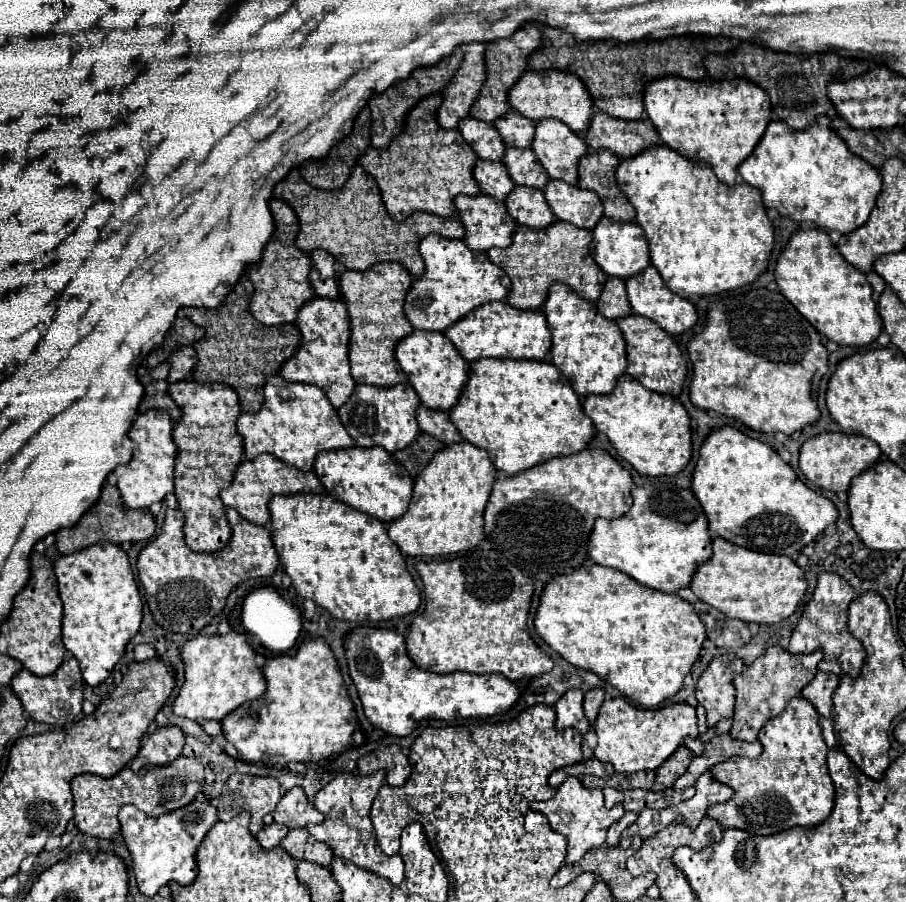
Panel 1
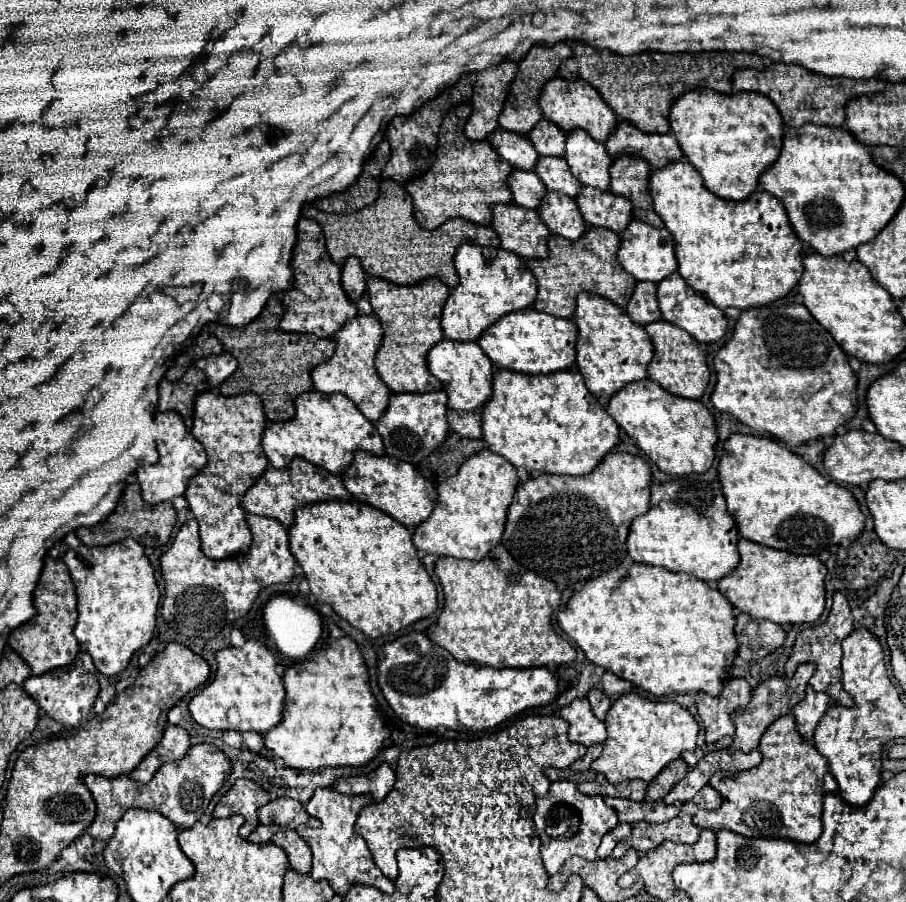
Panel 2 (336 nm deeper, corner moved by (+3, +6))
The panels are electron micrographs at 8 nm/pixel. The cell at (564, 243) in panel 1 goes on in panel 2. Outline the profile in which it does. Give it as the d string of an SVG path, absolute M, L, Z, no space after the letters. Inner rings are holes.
M588 227L588 231L578 241L552 235L548 241L550 255L546 259L528 261L528 269L538 279L538 297L534 301L534 309L556 317L572 319L576 307L576 295L580 291L596 293L620 307L626 307L638 281L632 279L632 275L628 275L620 267L620 263L616 263L618 247L620 247L620 235L604 227Z

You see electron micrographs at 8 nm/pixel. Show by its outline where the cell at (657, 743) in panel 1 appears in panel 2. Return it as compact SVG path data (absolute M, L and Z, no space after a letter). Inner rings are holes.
M636 693L622 695L606 715L606 729L608 739L602 745L602 755L590 767L604 773L614 785L632 779L652 781L670 761L678 759L682 751L696 749L698 723L684 707L672 701L648 701Z

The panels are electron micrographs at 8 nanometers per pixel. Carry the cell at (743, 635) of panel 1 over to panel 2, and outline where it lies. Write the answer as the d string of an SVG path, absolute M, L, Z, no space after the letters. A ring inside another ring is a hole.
M740 613L736 623L736 639L740 643L738 657L744 661L758 661L770 655L776 647L784 645L786 631L778 623L758 621L746 613Z

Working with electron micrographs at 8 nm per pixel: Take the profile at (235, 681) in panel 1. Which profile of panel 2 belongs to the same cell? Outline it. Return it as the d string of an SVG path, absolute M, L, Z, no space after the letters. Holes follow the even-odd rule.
M248 639L244 647L226 647L216 653L218 673L196 697L192 697L188 709L194 721L206 729L216 731L256 731L266 733L282 721L284 711L284 685L276 673L276 655L258 639Z

